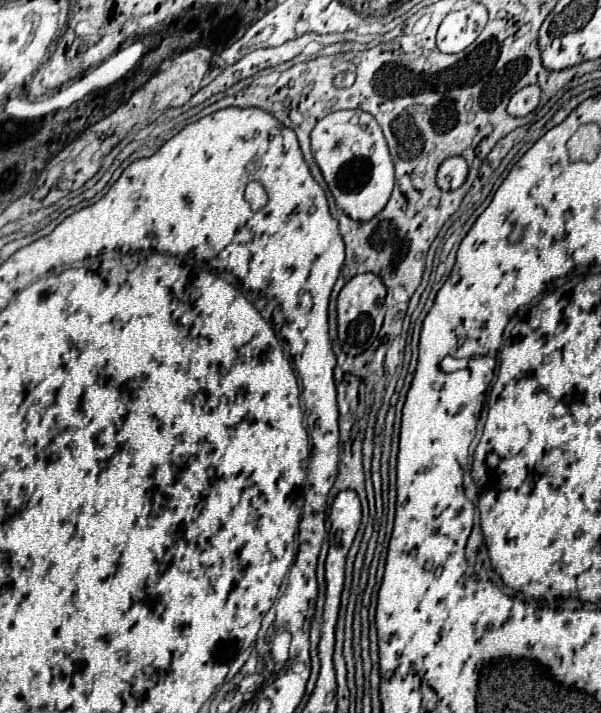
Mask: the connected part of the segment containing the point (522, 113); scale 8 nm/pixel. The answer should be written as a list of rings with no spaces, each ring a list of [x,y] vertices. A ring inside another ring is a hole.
[[[528,85],[512,95],[512,99],[508,103],[508,113],[512,117],[526,117],[528,113],[532,113],[540,105],[540,97],[542,97],[540,87]]]

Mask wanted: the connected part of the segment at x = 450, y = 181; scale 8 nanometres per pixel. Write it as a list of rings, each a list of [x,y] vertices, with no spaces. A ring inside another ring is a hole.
[[[448,157],[438,169],[438,187],[442,191],[454,191],[468,179],[468,163],[464,157]]]

